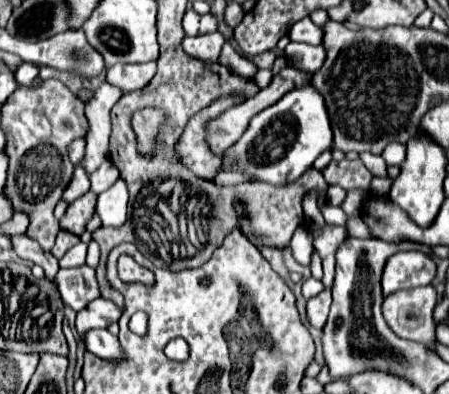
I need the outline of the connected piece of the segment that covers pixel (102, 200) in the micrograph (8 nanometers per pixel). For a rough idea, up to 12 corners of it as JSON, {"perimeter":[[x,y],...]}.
{"perimeter":[[119,179],[97,197],[103,225],[119,227],[127,219],[127,187]]}

